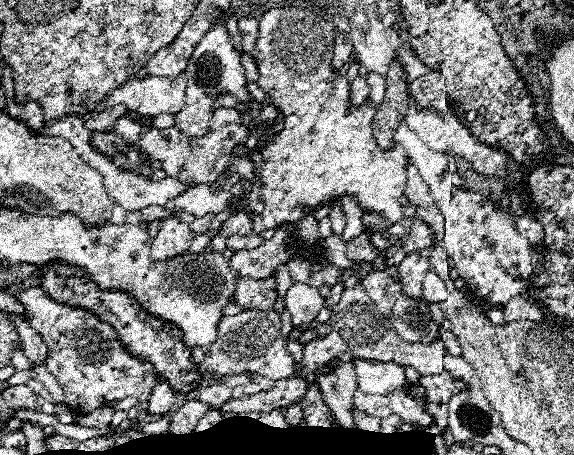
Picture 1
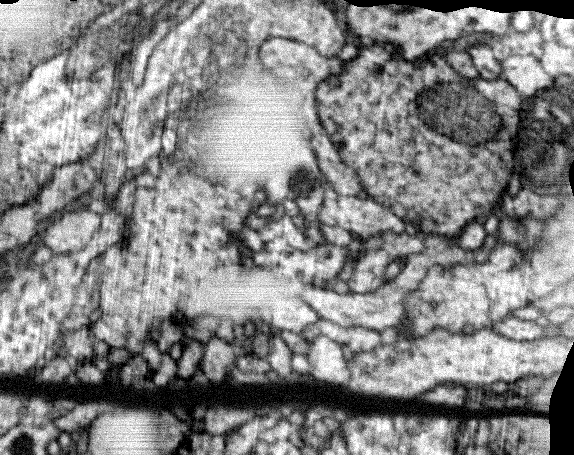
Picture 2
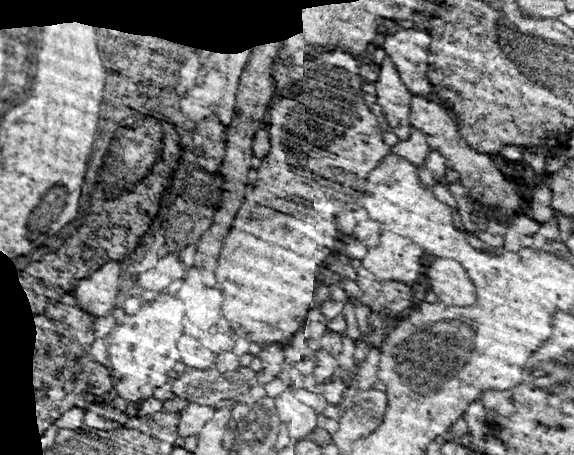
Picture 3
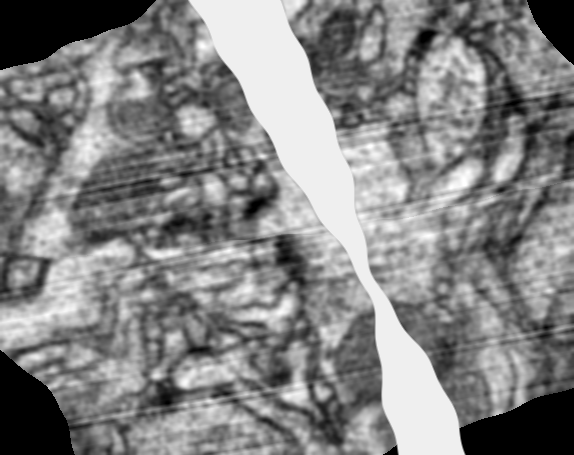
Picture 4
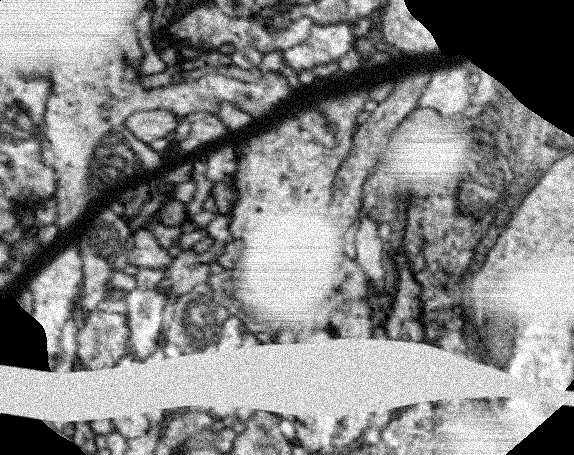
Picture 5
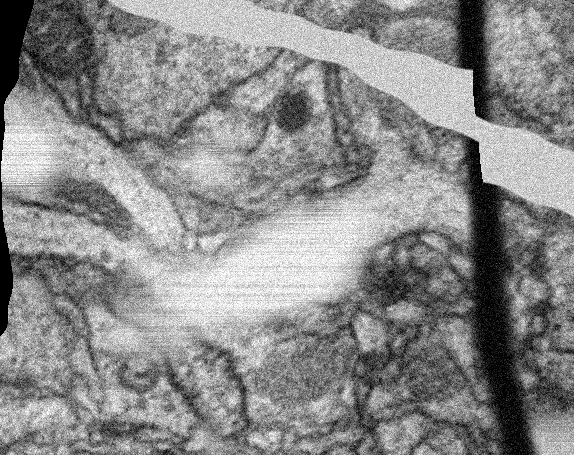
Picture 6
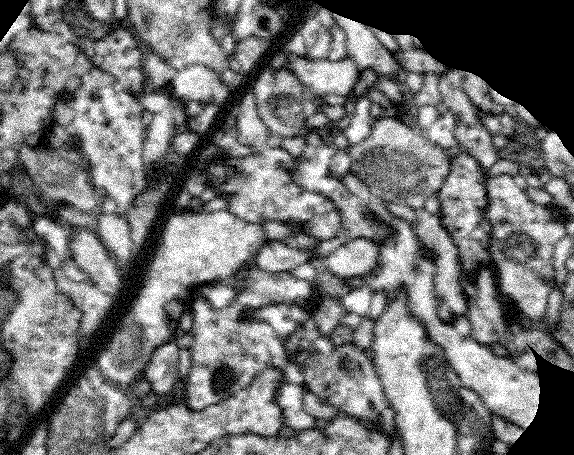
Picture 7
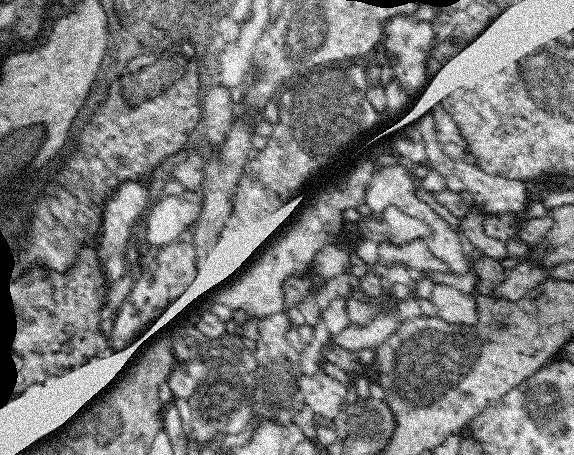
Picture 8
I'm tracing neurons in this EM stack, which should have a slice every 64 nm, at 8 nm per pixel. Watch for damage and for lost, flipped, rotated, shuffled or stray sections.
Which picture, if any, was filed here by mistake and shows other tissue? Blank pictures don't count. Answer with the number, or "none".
none

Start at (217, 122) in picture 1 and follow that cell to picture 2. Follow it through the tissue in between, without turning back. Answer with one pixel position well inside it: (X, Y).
(284, 229)

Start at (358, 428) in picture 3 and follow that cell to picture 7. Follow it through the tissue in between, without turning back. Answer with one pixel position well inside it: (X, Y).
(399, 164)

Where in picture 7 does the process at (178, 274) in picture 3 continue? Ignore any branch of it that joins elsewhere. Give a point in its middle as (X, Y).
(114, 230)

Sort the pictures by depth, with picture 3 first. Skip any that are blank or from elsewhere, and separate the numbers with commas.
3, 5, 8, 4, 2, 1, 6, 7

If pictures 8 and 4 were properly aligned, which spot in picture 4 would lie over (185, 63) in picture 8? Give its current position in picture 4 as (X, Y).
(555, 323)

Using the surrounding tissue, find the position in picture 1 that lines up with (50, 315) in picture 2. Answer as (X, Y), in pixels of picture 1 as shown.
(454, 233)

